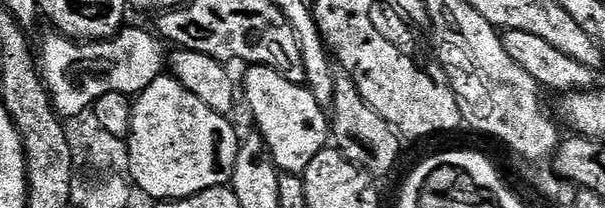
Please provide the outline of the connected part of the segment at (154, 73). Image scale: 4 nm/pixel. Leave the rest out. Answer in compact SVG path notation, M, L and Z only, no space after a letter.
M122 28L112 38L74 40L49 32L39 46L39 73L62 119L77 118L107 92L136 96L162 77L167 50L156 33Z

